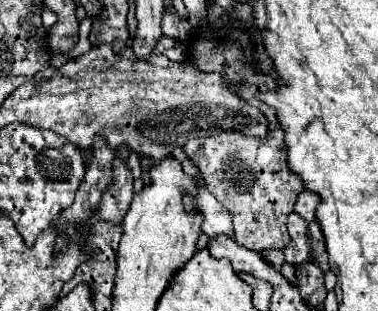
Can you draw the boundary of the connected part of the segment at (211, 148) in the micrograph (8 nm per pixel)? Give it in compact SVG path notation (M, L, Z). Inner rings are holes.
M267 105L259 107L263 107L263 113L271 125L267 139L225 133L217 137L199 137L185 145L187 157L205 177L205 187L229 209L235 241L251 251L263 251L265 247L287 247L287 215L293 211L297 195L305 189L303 179L287 169L287 145L283 129L277 123L275 109ZM259 147L263 147L263 161L257 161Z

